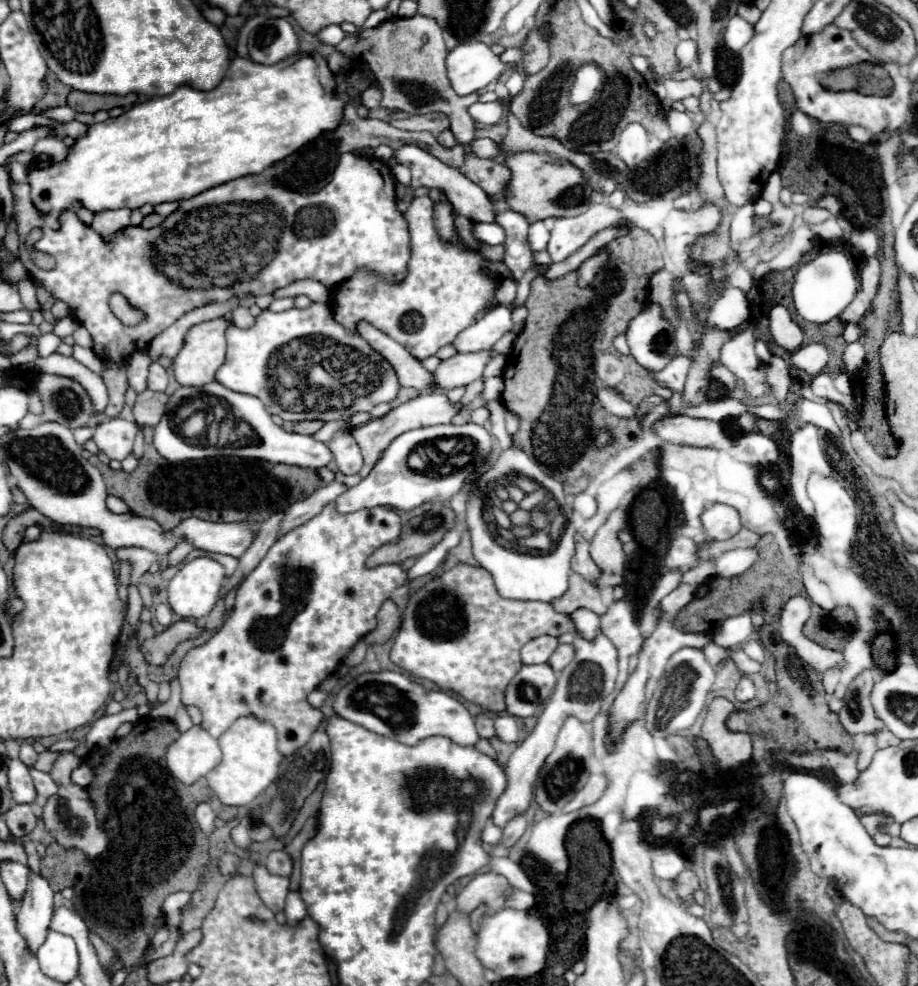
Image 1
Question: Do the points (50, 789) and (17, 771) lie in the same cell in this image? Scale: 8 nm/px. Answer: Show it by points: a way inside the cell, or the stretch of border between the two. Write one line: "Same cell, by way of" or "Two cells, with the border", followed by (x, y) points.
Two cells, with the border (30, 767), (30, 774), (32, 775), (33, 783), (36, 787), (37, 792), (35, 806)

